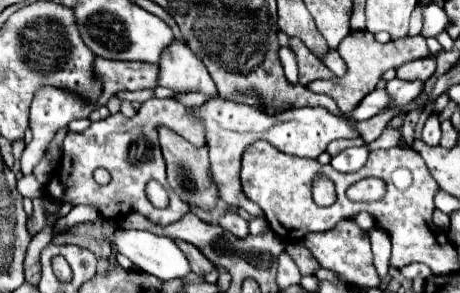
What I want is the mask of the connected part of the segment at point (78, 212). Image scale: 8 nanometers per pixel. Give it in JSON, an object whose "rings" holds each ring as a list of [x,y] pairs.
{"rings":[[[84,204],[84,206],[74,206],[68,216],[64,216],[64,218],[60,218],[60,220],[56,222],[54,232],[56,232],[56,230],[62,230],[64,226],[72,226],[72,224],[96,222],[98,218],[100,218],[100,212],[98,212],[94,206],[88,206],[88,204]]]}

